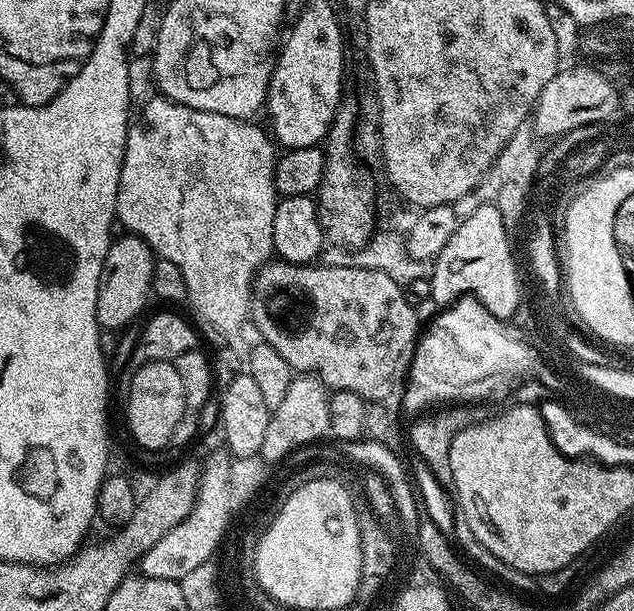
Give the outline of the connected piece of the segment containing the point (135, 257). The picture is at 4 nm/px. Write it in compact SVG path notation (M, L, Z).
M131 235L123 236L117 236L112 246L108 248L104 275L100 278L96 322L100 324L101 329L123 331L143 311L144 304L150 301L153 251L142 238Z

